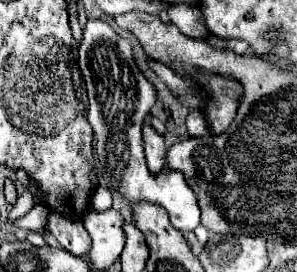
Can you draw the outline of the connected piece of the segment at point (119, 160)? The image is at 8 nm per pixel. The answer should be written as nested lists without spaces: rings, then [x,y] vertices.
[[[87,20],[83,28],[83,42],[79,46],[79,70],[87,86],[87,120],[95,136],[95,152],[99,160],[97,170],[107,188],[119,192],[131,202],[143,200],[159,204],[167,210],[171,224],[177,230],[195,230],[199,226],[199,206],[189,184],[183,180],[183,174],[167,170],[153,178],[147,170],[141,128],[157,102],[157,92],[155,86],[145,80],[143,72],[139,72],[131,42],[117,36],[105,20]]]

